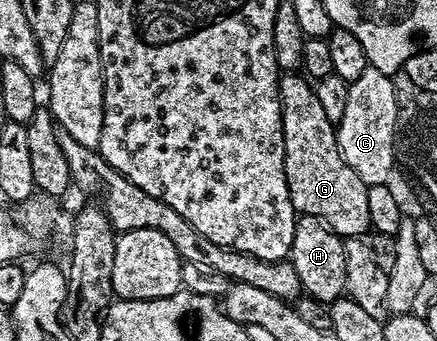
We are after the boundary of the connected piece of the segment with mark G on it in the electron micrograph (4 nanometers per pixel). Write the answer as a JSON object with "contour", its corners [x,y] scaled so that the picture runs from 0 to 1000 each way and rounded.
{"contour":[[[650,217],[641,226],[641,308],[645,311],[645,393],[650,396],[650,496],[654,545],[664,557],[664,592],[686,633],[716,633],[744,657],[757,680],[783,698],[824,698],[849,672],[847,613],[838,592],[842,543],[801,499],[783,463],[769,413],[769,367],[746,346],[737,299],[728,299],[721,255],[693,220]]]}

